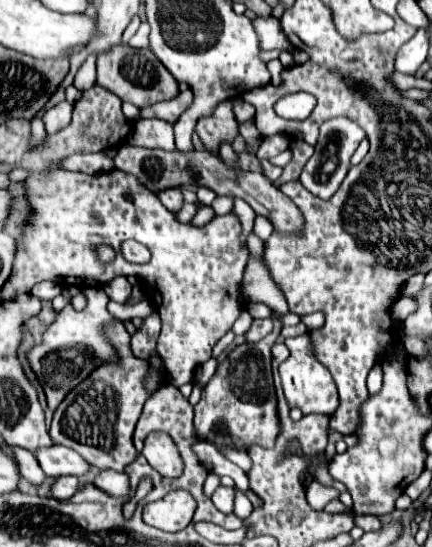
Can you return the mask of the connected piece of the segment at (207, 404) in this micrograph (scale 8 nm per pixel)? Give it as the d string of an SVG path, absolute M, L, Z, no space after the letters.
M272 311L272 323L274 329L268 337L260 339L258 343L244 343L244 345L236 345L224 361L220 361L214 377L208 381L208 385L202 391L202 399L194 405L194 413L196 413L196 433L200 439L210 441L214 445L224 445L224 443L232 443L238 449L246 451L246 447L250 447L252 443L260 443L262 447L274 447L276 435L280 433L280 423L276 417L276 393L274 393L274 385L272 385L272 367L270 367L270 347L276 343L280 329L282 329L282 321L280 315L276 311Z

